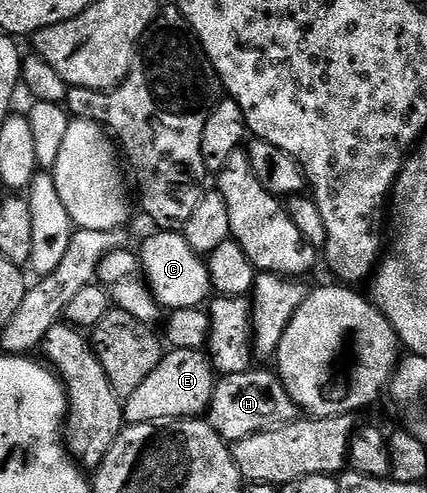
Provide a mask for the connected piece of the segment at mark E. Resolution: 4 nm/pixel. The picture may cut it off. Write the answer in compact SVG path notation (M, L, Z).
M171 349L162 361L141 381L133 394L126 396L123 417L128 424L162 423L165 419L198 419L206 416L215 392L217 372L203 351Z

